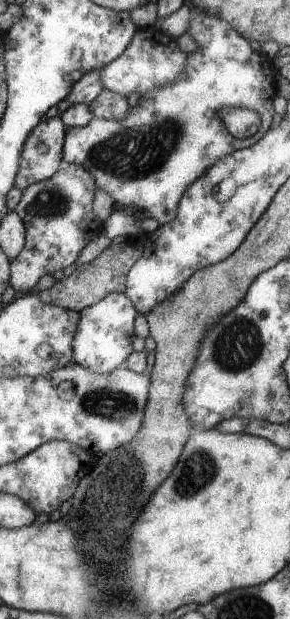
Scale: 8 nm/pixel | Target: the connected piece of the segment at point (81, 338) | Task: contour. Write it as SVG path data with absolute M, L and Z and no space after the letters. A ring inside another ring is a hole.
M111 293L97 304L80 310L78 315L79 328L72 342L71 362L87 367L97 373L111 373L123 367L133 352L133 320L137 311L132 299L125 293Z

